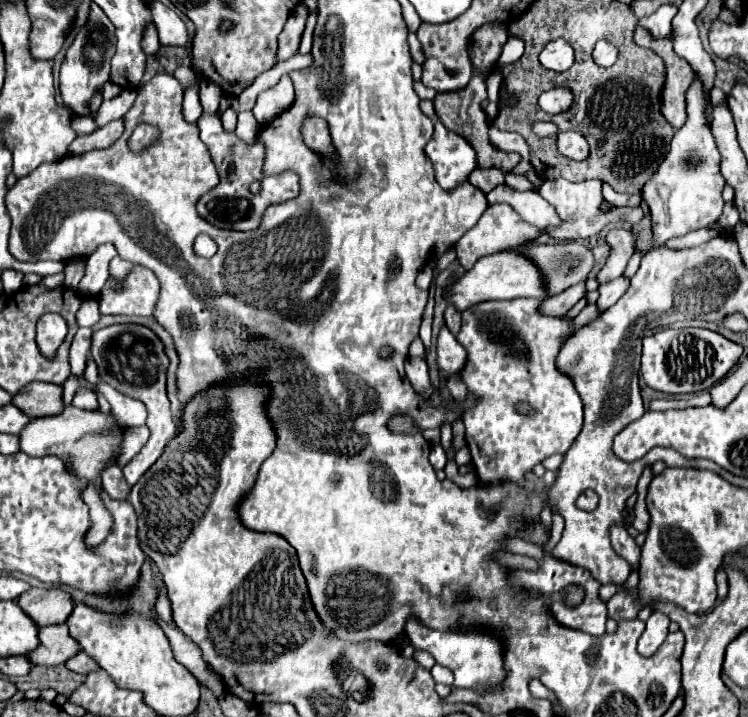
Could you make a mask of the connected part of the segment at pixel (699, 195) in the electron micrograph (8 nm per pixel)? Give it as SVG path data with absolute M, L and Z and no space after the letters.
M698 78L690 86L686 102L688 102L688 120L680 130L676 130L668 156L642 190L644 202L648 202L652 212L654 246L662 246L666 244L666 240L674 236L684 236L692 230L714 226L724 206L722 200L724 178L720 174L720 152L716 148L710 126L706 124L704 116L706 92Z

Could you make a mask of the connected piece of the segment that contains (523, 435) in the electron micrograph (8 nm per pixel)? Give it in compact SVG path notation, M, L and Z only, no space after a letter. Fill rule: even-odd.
M502 300L476 304L476 308L468 308L462 312L462 330L458 334L458 342L468 352L468 362L462 368L462 380L468 386L468 392L478 396L478 404L464 414L466 426L466 442L472 452L472 464L476 466L478 480L488 482L516 482L526 490L534 490L534 484L524 480L524 472L532 470L544 458L554 454L565 454L572 442L580 433L583 425L583 404L580 396L576 396L576 388L566 376L556 372L556 356L560 346L564 344L564 336L570 332L570 320L542 316L538 312L540 300ZM518 402L530 402L536 408L536 416L524 418L516 412Z

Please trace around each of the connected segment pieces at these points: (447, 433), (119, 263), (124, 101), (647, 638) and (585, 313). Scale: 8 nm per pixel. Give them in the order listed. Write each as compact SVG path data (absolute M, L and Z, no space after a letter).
M444 424L444 426L440 427L440 430L441 430L441 445L446 451L447 459L454 460L456 452L453 450L452 447L452 439L453 439L452 427L450 424Z
M116 256L114 260L109 263L109 274L110 276L114 276L114 278L118 278L118 280L122 280L122 278L126 278L126 276L132 272L132 268L134 268L132 262L122 260L120 256Z
M122 90L120 96L116 96L112 100L104 100L102 106L98 108L98 112L92 116L98 122L98 126L106 126L108 122L122 118L132 108L134 100L136 100L136 90Z
M652 612L652 616L646 622L646 630L638 640L638 652L642 656L652 656L662 646L662 642L668 636L668 624L668 616L664 616L662 612Z
M588 304L576 318L572 318L572 334L578 332L584 324L588 324L594 316L600 316L600 312L596 312L596 304Z

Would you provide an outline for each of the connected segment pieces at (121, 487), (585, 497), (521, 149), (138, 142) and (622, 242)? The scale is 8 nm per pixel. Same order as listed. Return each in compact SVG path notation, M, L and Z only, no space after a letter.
M110 466L104 474L102 474L102 486L104 490L108 492L110 498L116 498L116 500L128 500L128 494L130 494L130 484L126 482L120 466Z
M586 490L576 500L576 506L582 510L593 511L598 505L599 497L593 490Z
M489 126L488 135L492 144L500 150L518 152L522 156L520 166L516 170L512 170L512 174L524 176L532 168L532 164L530 164L530 146L520 134L514 134L514 132L496 133L496 128Z
M138 124L136 130L132 132L132 136L128 138L128 148L132 152L142 152L144 148L152 146L154 140L160 136L160 130L152 124Z
M612 230L608 234L608 244L612 246L612 254L606 266L596 274L598 284L606 284L618 276L622 276L630 256L634 254L634 234L630 230Z

